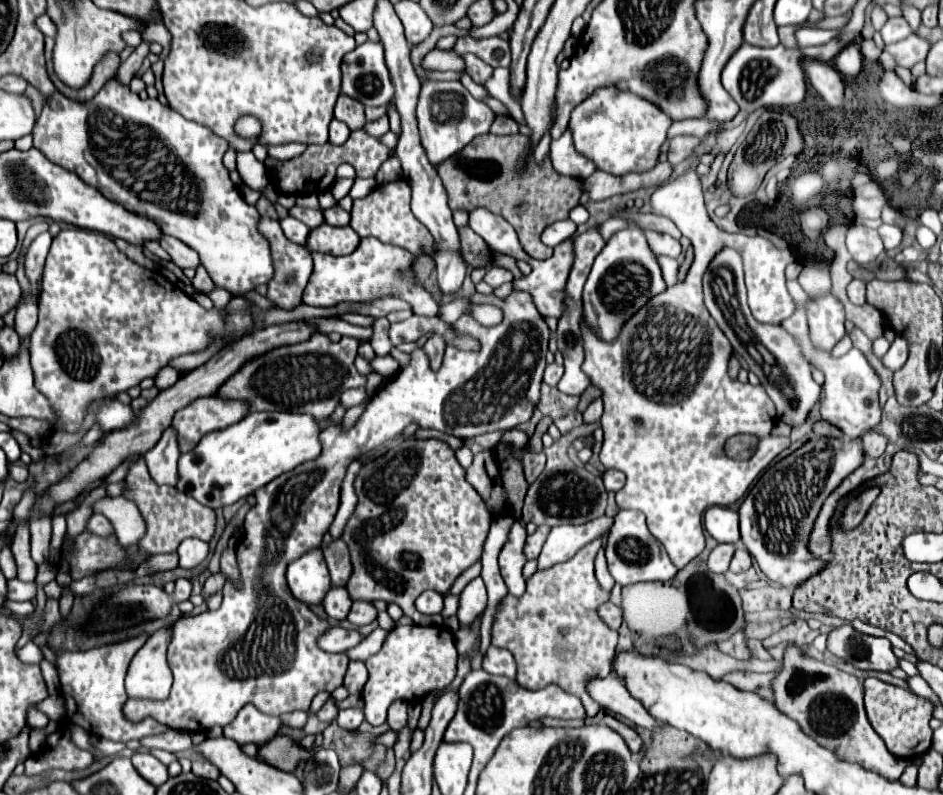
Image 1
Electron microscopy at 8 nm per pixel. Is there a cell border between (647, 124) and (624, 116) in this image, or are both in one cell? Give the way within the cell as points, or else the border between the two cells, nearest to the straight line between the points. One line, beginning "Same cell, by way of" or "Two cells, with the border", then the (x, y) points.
Same cell, by way of (636, 116)

